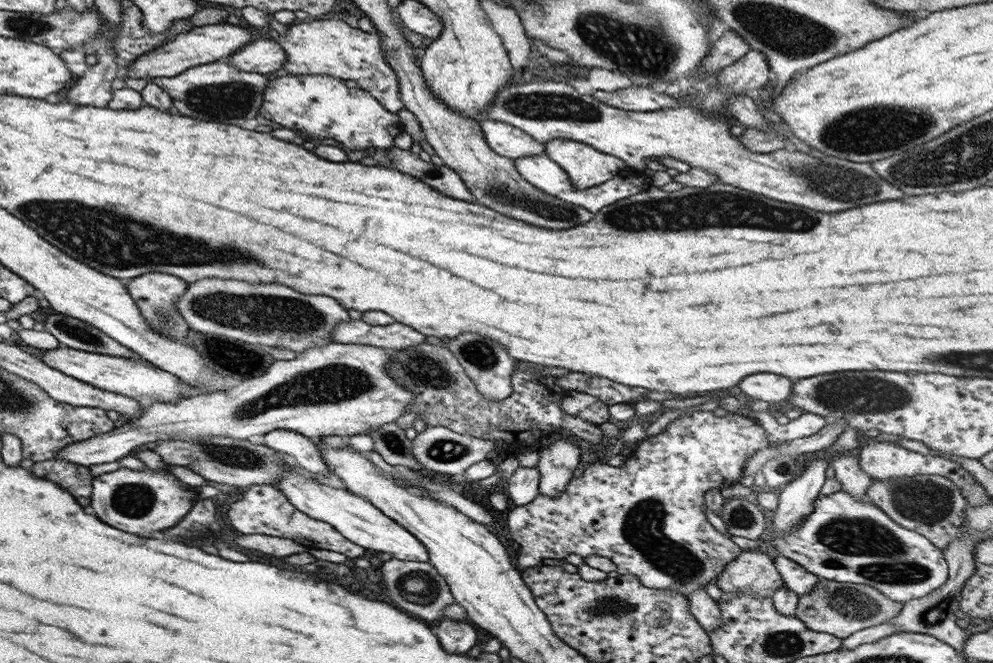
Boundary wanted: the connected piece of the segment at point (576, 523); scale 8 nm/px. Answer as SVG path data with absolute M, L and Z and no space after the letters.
M692 411L686 412L683 415L677 416L676 419L667 423L662 432L648 436L641 441L637 441L634 445L633 451L626 457L626 462L619 467L608 466L604 461L600 460L587 466L583 470L583 475L579 478L574 477L566 485L566 488L559 494L559 496L545 497L541 494L537 494L534 500L523 504L523 506L512 507L507 514L507 534L513 542L519 544L519 553L517 554L517 563L515 568L517 570L526 569L534 564L541 564L540 560L543 558L554 558L562 560L566 554L577 554L581 558L585 556L599 555L608 558L616 566L616 572L619 575L635 575L635 578L639 580L644 588L651 589L668 589L675 592L677 595L685 598L689 597L693 592L700 589L705 589L707 584L715 583L717 575L723 572L725 564L729 564L731 560L735 560L737 555L742 551L728 536L723 536L717 532L713 526L705 519L702 508L704 505L703 495L705 491L709 491L714 487L721 489L722 487L739 483L740 472L742 471L743 462L753 453L766 448L770 444L765 440L765 430L761 428L757 420L753 420L746 414L739 412L731 412L725 416L715 416L709 411Z

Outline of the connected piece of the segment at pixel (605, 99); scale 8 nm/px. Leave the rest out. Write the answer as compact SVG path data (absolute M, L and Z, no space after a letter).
M641 85L613 90L613 92L595 90L590 95L603 104L632 112L654 112L662 109L675 109L680 106L672 96L657 94L650 87Z

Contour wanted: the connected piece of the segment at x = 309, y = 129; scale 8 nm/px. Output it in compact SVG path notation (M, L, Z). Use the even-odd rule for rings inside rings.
M285 75L275 77L265 83L263 89L262 106L258 108L256 115L264 119L277 122L283 128L295 128L305 134L311 134L313 138L331 138L339 142L345 148L361 150L361 148L389 148L393 144L393 138L404 130L400 124L398 114L389 113L367 91L358 88L348 88L343 81L329 75Z

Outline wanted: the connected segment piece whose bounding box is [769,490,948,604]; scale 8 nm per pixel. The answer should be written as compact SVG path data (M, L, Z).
M841 490L828 496L818 496L813 500L811 504L812 512L804 518L804 522L800 523L795 529L792 529L791 533L785 534L785 536L779 536L779 538L771 538L770 544L778 550L781 556L792 560L802 566L807 572L818 576L820 579L832 580L835 583L852 583L857 585L864 585L874 590L877 590L880 594L883 594L886 598L889 598L892 602L905 603L914 599L922 598L923 596L929 595L934 589L939 588L941 584L945 583L947 579L948 570L943 553L937 546L931 544L924 536L917 532L912 532L902 528L891 521L882 511L879 511L877 506L873 505L870 501L866 500L855 500L855 498L849 497L846 493Z

